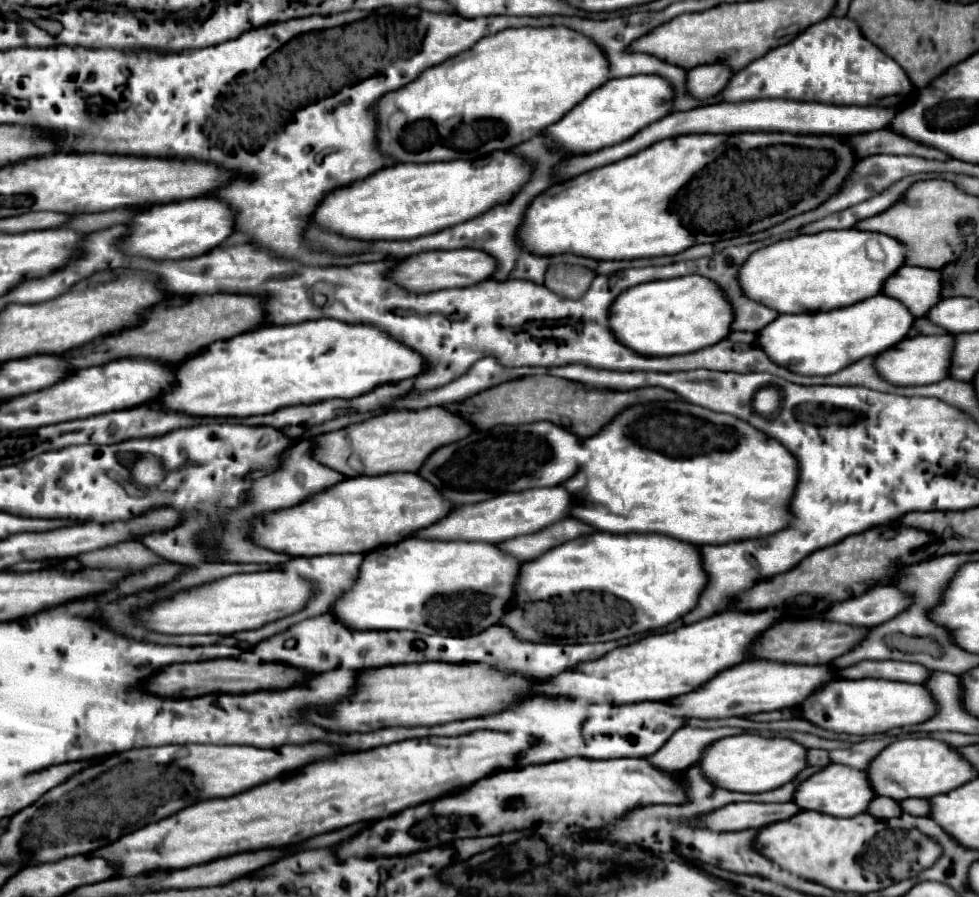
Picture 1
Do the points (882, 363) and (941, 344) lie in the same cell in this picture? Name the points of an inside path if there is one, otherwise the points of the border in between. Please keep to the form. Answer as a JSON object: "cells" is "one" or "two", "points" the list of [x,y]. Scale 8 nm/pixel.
{"cells":"one","points":[[932,356]]}

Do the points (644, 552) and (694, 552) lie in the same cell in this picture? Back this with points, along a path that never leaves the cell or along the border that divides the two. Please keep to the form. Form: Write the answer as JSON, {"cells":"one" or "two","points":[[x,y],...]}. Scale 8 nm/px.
{"cells":"one","points":[[669,556]]}

